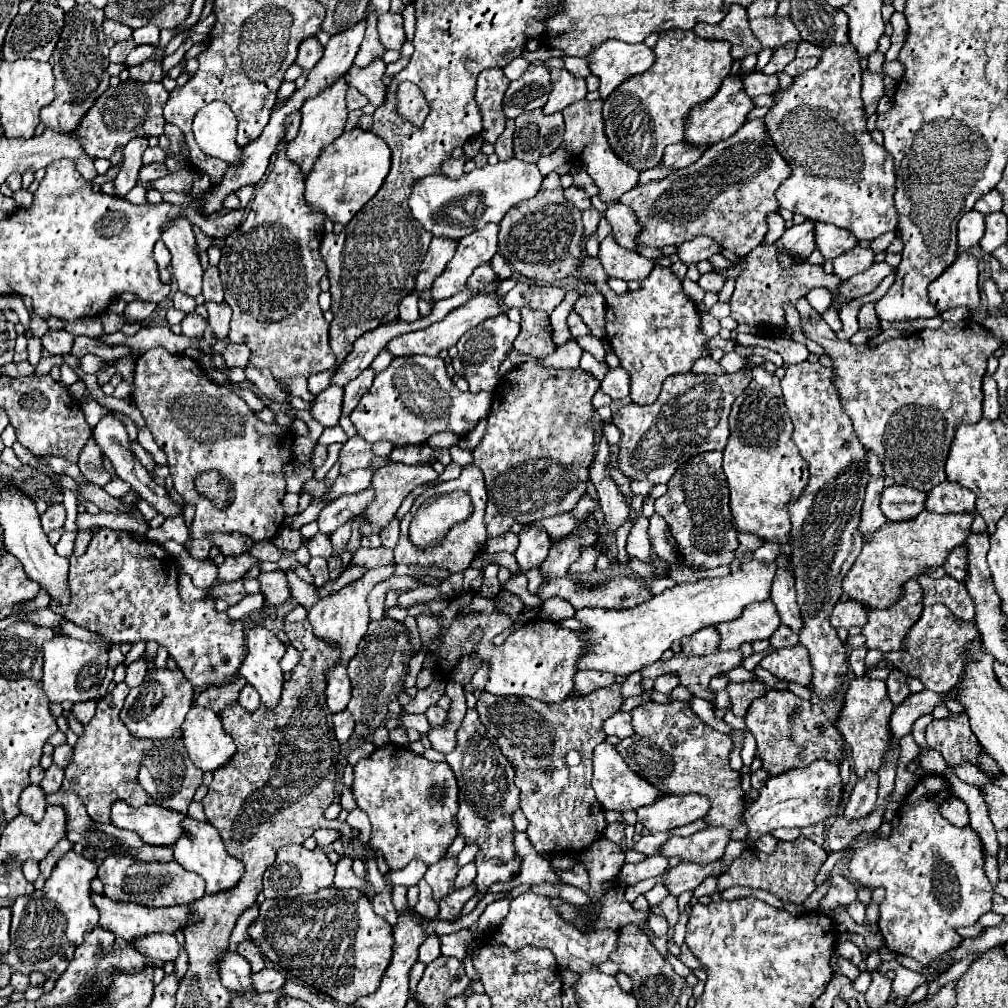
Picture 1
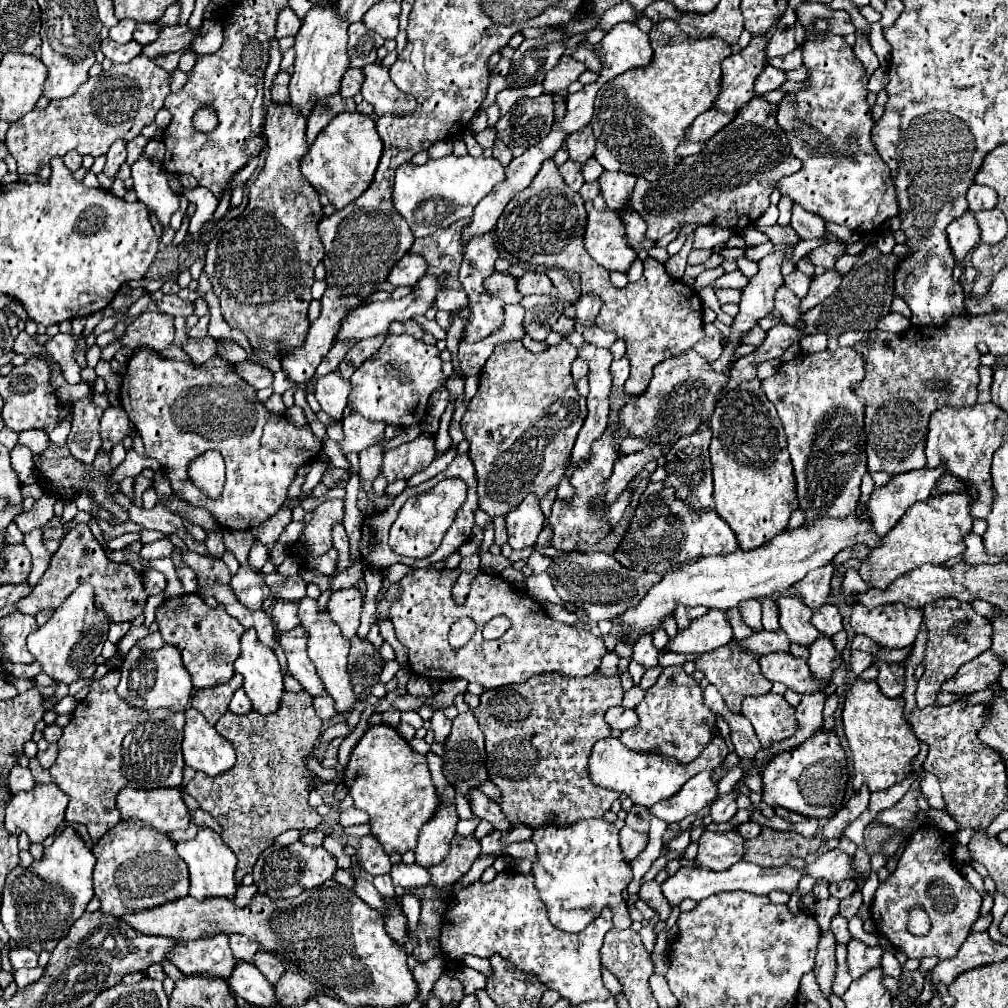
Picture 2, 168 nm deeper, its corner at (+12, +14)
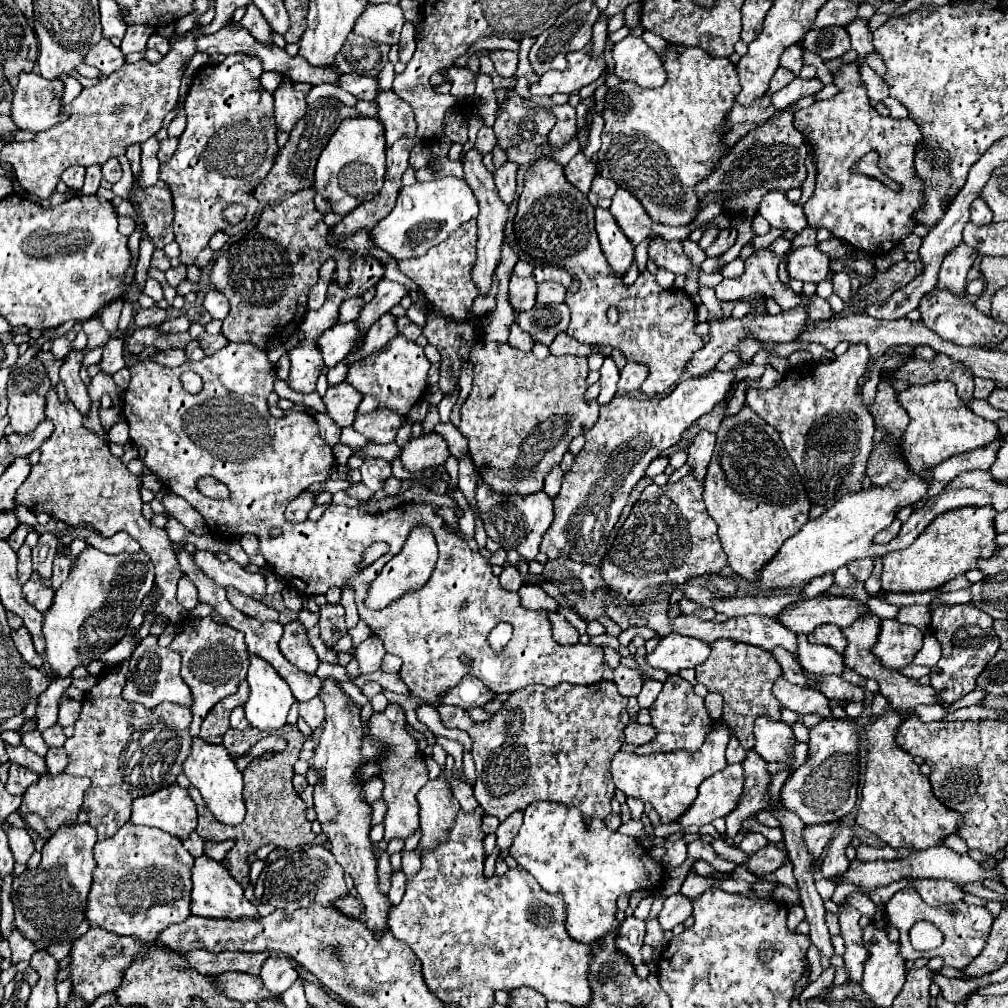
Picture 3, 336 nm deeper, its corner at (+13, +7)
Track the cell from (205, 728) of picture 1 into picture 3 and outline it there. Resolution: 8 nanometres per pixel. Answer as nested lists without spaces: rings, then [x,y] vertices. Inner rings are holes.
[[[192,737],[192,753],[182,767],[188,781],[202,793],[202,799],[206,801],[206,805],[210,807],[210,811],[220,823],[226,823],[226,825],[242,823],[246,813],[244,801],[242,801],[242,787],[244,787],[242,773],[238,771],[236,761],[232,759],[232,755],[226,751],[224,745],[212,745],[200,737]]]

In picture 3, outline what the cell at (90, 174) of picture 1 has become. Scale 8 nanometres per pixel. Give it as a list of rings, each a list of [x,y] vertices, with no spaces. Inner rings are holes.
[[[72,165],[64,171],[64,183],[72,189],[82,189],[84,183],[84,167],[80,165]]]

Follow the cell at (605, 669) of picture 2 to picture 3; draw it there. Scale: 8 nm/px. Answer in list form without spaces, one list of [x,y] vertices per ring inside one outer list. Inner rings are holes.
[[[616,667],[614,669],[614,683],[618,685],[618,691],[624,697],[630,695],[638,695],[640,687],[642,687],[642,679],[640,679],[640,671],[638,669],[628,669],[628,667]]]

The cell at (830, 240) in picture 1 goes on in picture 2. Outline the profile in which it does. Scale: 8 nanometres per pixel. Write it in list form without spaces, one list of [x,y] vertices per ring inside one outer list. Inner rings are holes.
[[[793,204],[793,216],[791,216],[791,226],[793,230],[803,238],[803,240],[811,240],[811,238],[821,238],[825,234],[825,220],[815,216],[813,212],[805,210],[799,204]]]

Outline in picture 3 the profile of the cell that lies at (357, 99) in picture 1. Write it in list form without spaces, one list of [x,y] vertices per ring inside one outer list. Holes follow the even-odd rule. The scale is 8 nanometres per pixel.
[[[340,75],[338,85],[352,93],[356,99],[366,99],[372,101],[378,93],[378,83],[374,77],[364,77],[364,75]]]

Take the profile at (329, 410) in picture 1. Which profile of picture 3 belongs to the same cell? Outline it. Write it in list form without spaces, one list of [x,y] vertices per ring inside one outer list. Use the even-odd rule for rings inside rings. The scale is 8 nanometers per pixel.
[[[342,381],[334,387],[328,387],[326,395],[322,397],[328,417],[332,417],[338,427],[352,425],[360,399],[362,399],[362,393],[354,391],[354,387],[350,387],[350,383],[346,383],[346,381]]]

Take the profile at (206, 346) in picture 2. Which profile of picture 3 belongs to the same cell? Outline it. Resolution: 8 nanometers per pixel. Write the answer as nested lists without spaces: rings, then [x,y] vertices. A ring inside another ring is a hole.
[[[168,349],[168,351],[160,351],[154,357],[156,363],[162,363],[166,367],[178,367],[186,361],[186,351],[184,349]]]

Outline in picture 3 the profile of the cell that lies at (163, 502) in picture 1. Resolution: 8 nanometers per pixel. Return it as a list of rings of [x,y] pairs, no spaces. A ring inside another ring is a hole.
[[[114,423],[108,431],[108,437],[110,437],[110,441],[114,441],[118,445],[128,443],[128,425],[126,423]]]

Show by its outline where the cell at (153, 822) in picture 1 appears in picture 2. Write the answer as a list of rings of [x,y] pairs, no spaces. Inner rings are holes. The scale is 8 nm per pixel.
[[[125,788],[117,796],[117,804],[121,818],[143,820],[159,832],[185,830],[191,822],[191,812],[183,802],[181,788]]]

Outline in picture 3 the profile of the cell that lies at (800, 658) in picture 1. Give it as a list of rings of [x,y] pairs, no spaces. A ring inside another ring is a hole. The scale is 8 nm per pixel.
[[[778,677],[774,681],[774,695],[790,711],[804,713],[804,715],[818,713],[820,717],[830,717],[828,699],[818,689],[794,685],[794,683],[788,683],[784,677]]]

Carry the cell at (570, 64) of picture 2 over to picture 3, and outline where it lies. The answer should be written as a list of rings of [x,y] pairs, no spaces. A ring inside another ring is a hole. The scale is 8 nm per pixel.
[[[586,45],[582,51],[574,51],[568,57],[568,69],[566,71],[548,71],[540,77],[536,85],[530,85],[532,95],[546,95],[552,97],[554,93],[576,93],[582,87],[594,83],[600,73],[606,69],[604,59],[590,59],[588,57],[590,45]]]

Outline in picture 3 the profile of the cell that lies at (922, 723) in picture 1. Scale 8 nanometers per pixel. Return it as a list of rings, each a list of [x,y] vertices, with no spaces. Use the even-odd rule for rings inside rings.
[[[970,603],[934,607],[932,631],[942,645],[942,657],[930,671],[930,685],[934,687],[940,701],[954,703],[976,687],[976,677],[1000,649],[1000,641],[992,629],[992,621],[994,619],[988,613]]]

